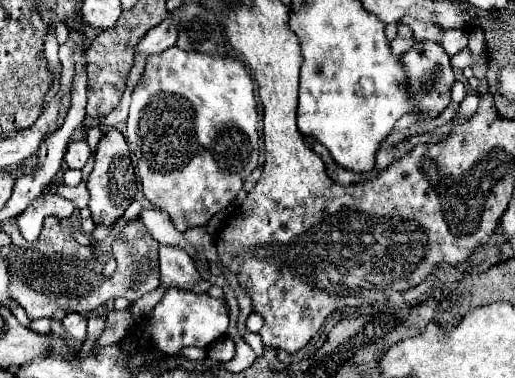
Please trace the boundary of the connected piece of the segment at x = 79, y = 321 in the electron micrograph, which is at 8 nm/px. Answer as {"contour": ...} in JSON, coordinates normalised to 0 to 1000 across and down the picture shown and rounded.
{"contour":[[[130,828],[118,849],[122,870],[142,892],[142,897],[153,897],[153,902],[165,902],[169,892],[169,839],[157,833],[157,828]]]}

